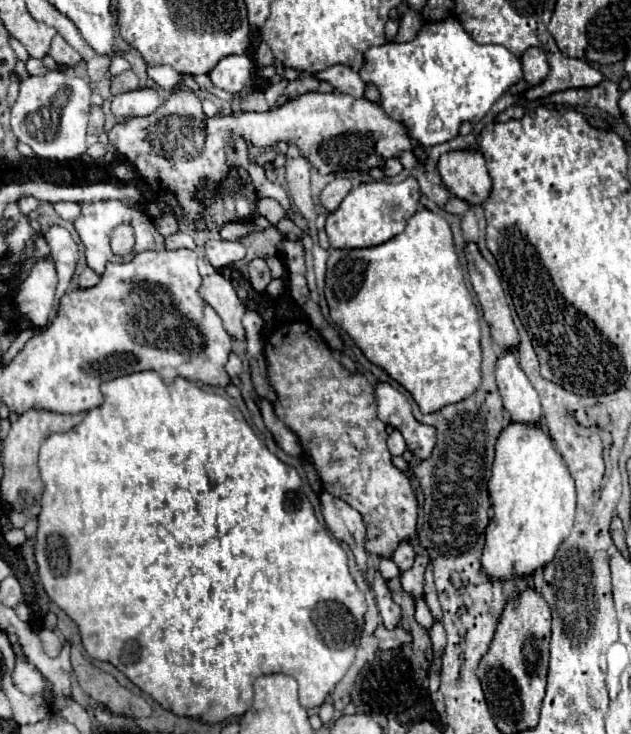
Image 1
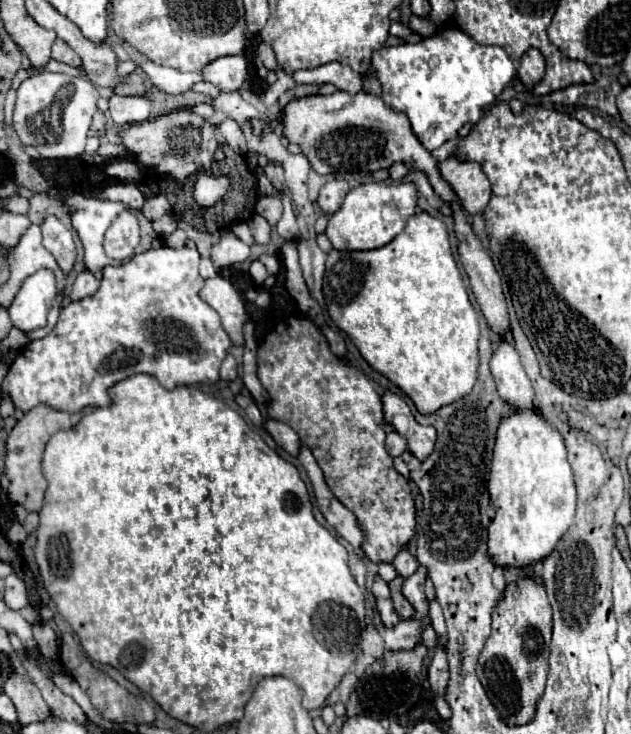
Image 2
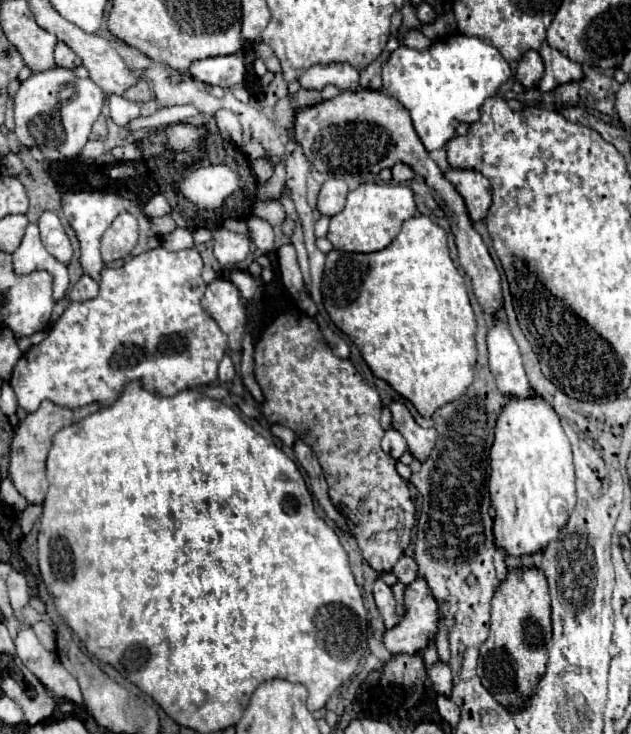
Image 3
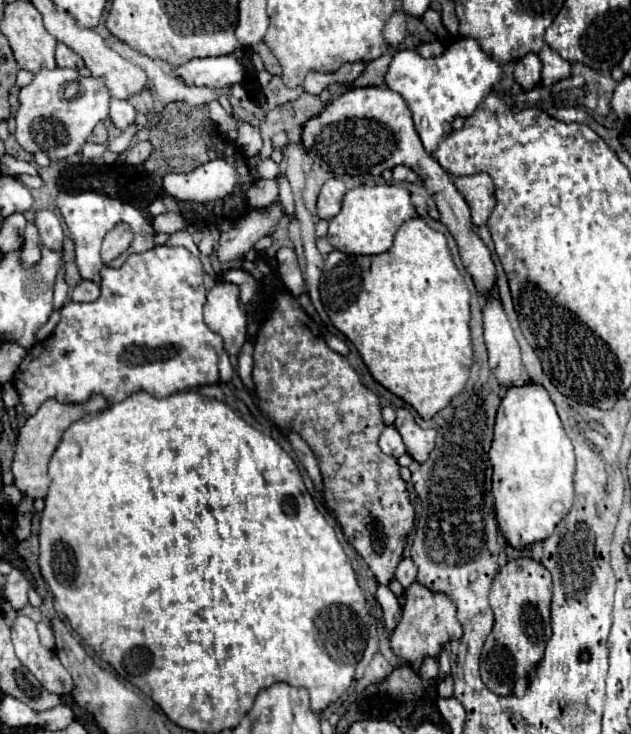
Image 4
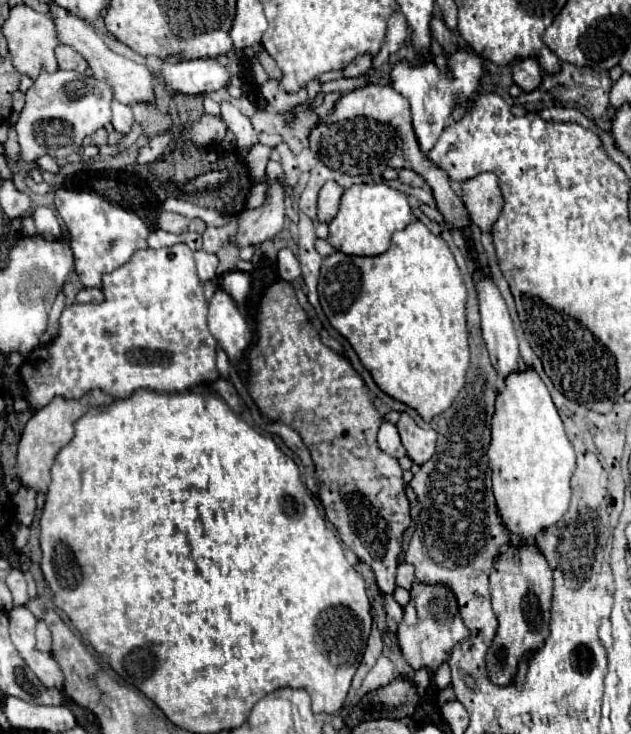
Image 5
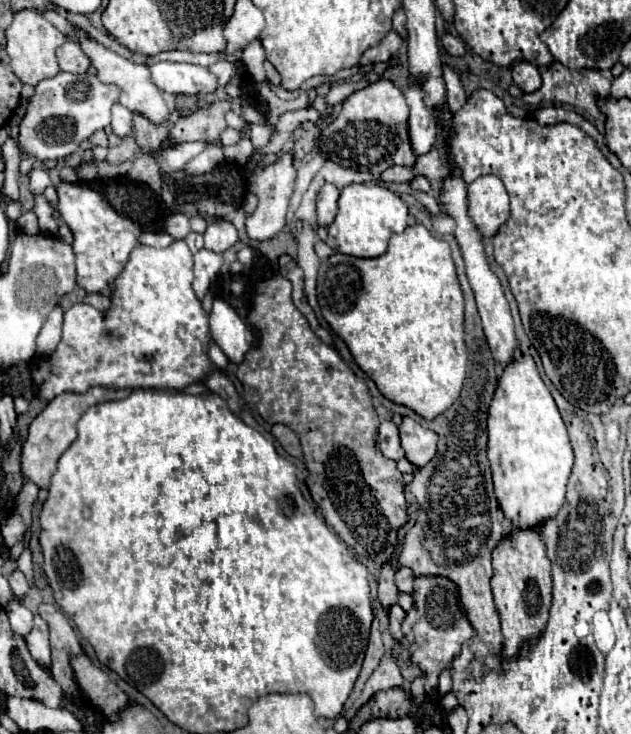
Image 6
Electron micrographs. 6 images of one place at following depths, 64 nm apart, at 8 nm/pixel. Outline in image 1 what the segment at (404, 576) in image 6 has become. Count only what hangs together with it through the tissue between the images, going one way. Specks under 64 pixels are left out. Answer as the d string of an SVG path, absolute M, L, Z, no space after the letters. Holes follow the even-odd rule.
M402 540L402 542L398 544L398 548L394 550L394 554L392 554L392 560L394 560L394 562L398 564L398 568L404 572L404 570L412 568L414 556L416 556L416 552L414 552L410 540Z

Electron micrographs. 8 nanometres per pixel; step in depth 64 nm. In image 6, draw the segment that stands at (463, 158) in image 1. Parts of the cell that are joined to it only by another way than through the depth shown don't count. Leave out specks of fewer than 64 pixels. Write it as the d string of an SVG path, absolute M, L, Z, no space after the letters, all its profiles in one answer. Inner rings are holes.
M480 176L468 184L468 216L482 236L494 236L508 214L508 192L498 176Z

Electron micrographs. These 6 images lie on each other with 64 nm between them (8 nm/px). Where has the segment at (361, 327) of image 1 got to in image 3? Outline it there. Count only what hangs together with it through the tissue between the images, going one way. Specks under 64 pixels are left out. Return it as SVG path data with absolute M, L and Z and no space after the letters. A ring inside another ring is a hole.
M420 214L406 220L392 244L380 252L354 254L332 250L326 256L322 296L332 322L360 348L370 370L410 400L424 418L460 398L472 384L476 368L476 318L464 278L450 258L446 232L428 216Z

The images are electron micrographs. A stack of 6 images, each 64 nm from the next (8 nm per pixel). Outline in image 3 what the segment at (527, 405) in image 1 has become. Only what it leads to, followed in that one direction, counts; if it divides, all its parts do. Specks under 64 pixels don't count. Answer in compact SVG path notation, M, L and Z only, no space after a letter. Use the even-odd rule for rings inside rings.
M492 320L492 328L488 330L488 352L490 372L496 378L498 390L510 398L532 396L532 388L522 366L520 350L504 320Z

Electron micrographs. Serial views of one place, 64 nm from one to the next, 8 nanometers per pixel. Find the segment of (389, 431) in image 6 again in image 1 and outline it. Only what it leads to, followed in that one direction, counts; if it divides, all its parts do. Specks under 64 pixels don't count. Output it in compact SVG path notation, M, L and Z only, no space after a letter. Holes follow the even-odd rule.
M394 430L388 436L388 450L390 450L390 454L396 454L396 456L400 456L406 450L406 442L398 430Z

